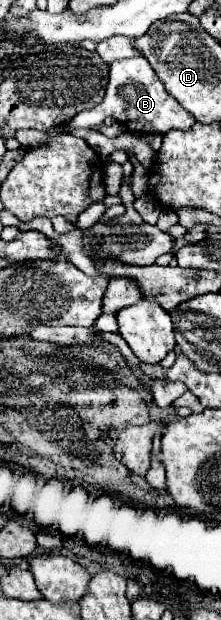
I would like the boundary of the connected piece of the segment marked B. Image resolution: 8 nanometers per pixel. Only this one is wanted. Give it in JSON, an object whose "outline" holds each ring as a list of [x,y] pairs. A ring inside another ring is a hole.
{"outline":[[[140,55],[140,57],[130,57],[130,59],[120,59],[110,65],[110,81],[106,89],[106,97],[98,107],[92,107],[90,111],[78,113],[68,127],[78,129],[86,127],[92,129],[94,125],[100,125],[104,117],[114,117],[118,123],[126,125],[128,131],[134,133],[160,133],[164,135],[170,129],[190,129],[194,125],[194,117],[182,109],[182,105],[164,89],[164,83],[156,77],[152,71],[150,63]]]}

